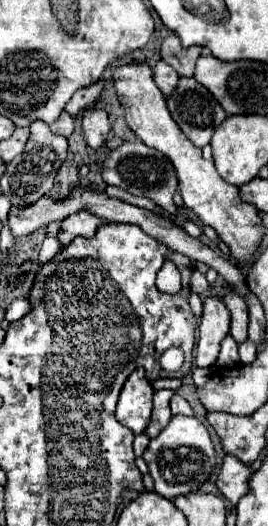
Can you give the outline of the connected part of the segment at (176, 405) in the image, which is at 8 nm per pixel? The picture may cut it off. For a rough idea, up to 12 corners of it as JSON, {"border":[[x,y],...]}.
{"border":[[181,395],[171,397],[173,415],[193,415]]}

